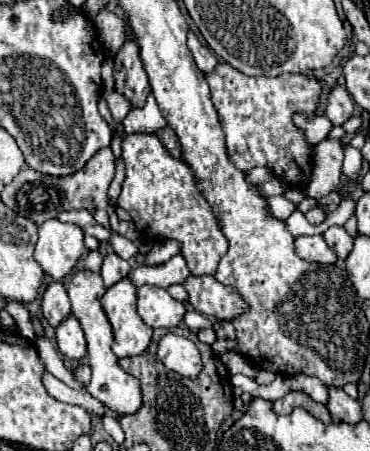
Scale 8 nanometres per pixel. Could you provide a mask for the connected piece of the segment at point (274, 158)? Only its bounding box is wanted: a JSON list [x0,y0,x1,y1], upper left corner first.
[206,63,320,189]

